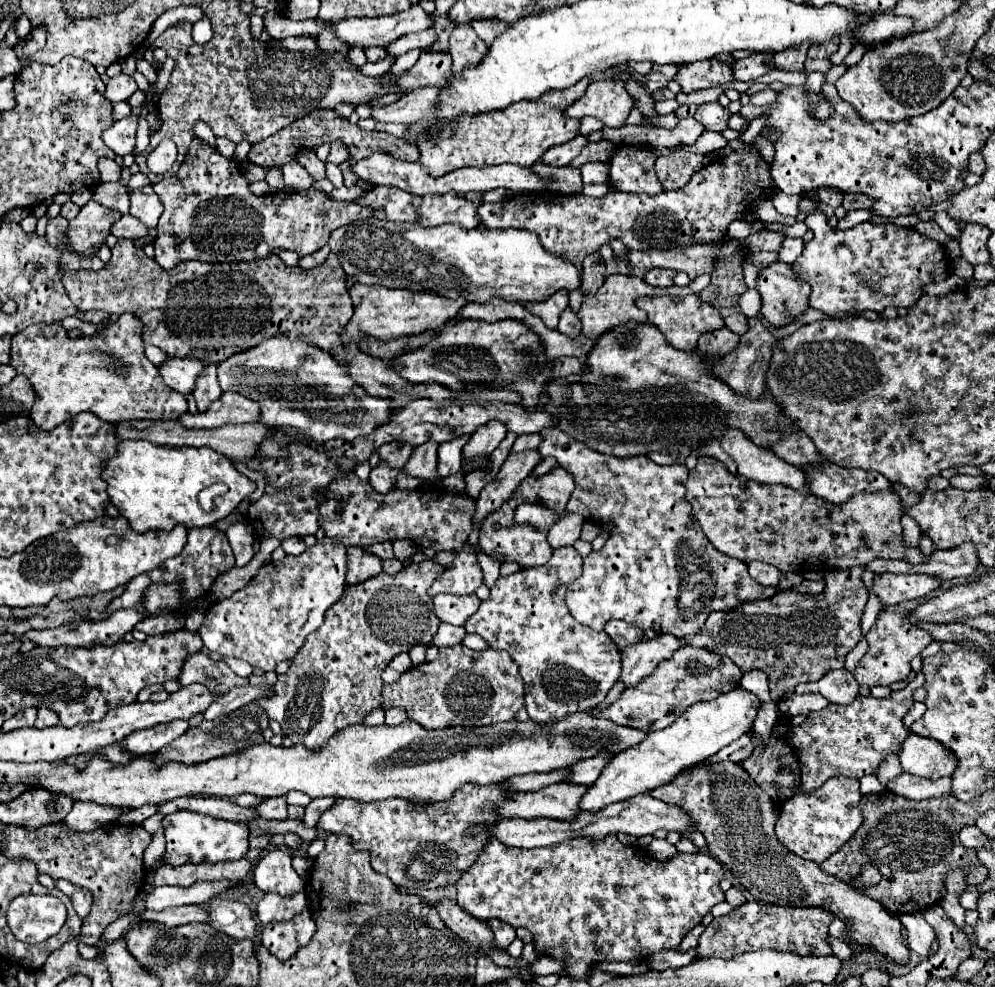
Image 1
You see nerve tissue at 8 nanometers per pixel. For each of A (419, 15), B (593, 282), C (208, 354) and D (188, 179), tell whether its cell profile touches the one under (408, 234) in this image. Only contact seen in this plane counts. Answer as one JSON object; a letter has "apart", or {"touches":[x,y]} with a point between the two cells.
{"A":"apart","B":{"touches":[580,280]},"C":{"touches":[340,263]},"D":{"touches":[346,225]}}

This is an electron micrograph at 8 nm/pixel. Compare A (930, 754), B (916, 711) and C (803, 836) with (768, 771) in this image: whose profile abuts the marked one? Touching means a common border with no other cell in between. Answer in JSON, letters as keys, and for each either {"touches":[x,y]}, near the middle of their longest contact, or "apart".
{"A":{"touches":[902,743]},"B":{"touches":[905,714]},"C":{"touches":[825,782]}}

